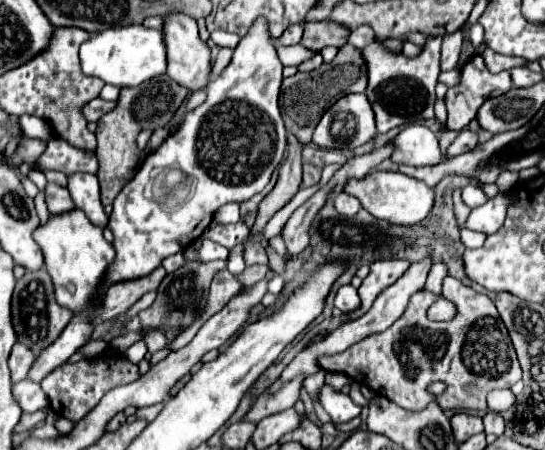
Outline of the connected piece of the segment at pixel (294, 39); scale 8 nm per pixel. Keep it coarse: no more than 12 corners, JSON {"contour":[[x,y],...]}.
{"contour":[[290,25],[280,45],[296,45],[302,39],[302,25]]}

